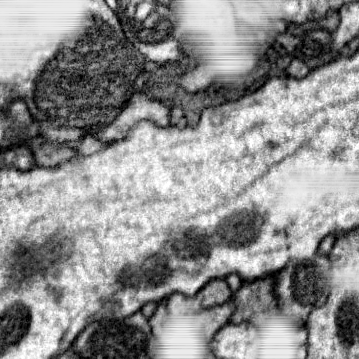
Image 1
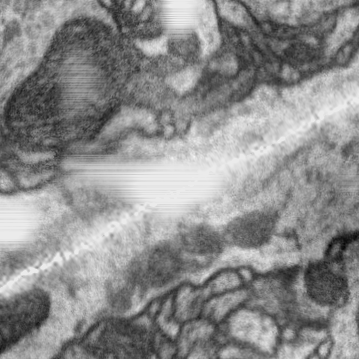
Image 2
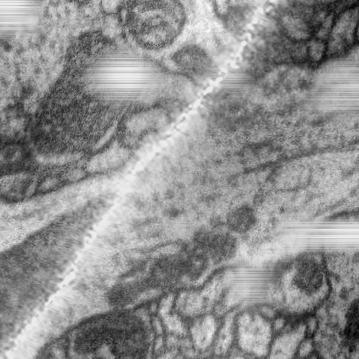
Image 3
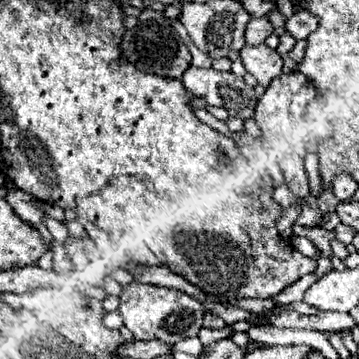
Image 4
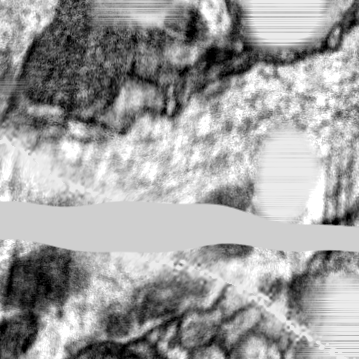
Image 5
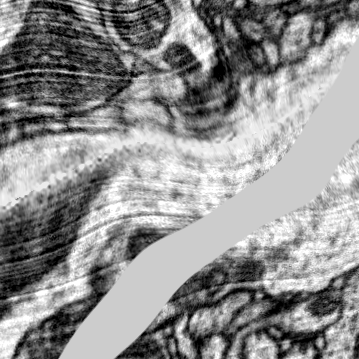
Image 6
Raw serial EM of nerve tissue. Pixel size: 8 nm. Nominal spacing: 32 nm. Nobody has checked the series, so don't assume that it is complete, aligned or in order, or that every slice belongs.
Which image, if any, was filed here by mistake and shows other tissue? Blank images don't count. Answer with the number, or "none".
4

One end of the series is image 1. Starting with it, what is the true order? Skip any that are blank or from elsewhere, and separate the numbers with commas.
1, 2, 5, 3, 6

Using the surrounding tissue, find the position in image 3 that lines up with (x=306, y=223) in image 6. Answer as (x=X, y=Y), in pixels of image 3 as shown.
(x=264, y=179)

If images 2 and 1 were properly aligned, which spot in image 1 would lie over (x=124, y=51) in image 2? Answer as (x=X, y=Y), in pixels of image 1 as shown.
(x=130, y=53)

